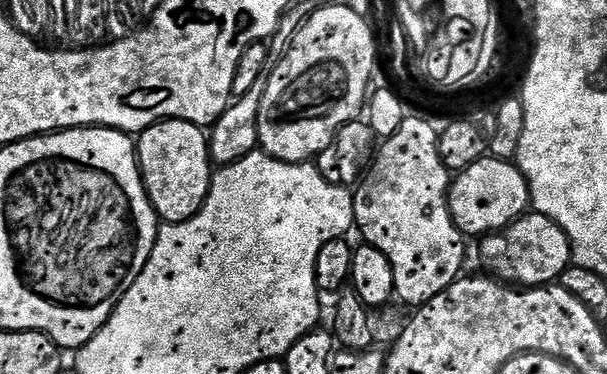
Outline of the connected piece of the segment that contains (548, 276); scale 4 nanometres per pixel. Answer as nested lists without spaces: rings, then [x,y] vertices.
[[[536,211],[526,212],[524,217],[514,221],[508,229],[490,236],[488,241],[490,267],[498,269],[493,270],[498,274],[506,273],[501,274],[506,278],[514,277],[509,279],[521,287],[554,284],[563,275],[563,271],[569,268],[573,259],[571,243],[563,227]]]

